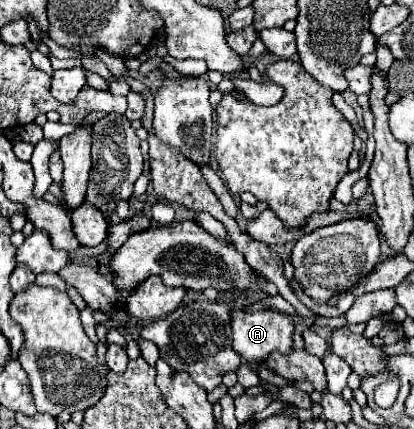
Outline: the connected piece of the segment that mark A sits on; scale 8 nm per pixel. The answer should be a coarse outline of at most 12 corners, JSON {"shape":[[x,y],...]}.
{"shape":[[233,308],[233,348],[261,366],[293,350],[295,324],[277,310]]}

